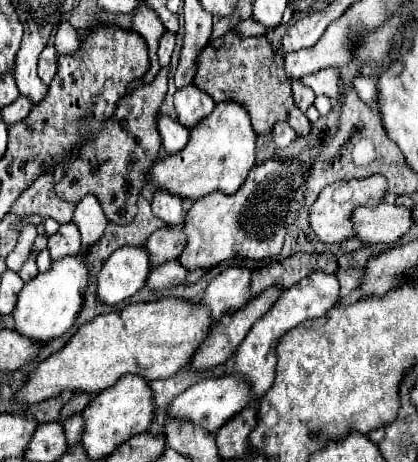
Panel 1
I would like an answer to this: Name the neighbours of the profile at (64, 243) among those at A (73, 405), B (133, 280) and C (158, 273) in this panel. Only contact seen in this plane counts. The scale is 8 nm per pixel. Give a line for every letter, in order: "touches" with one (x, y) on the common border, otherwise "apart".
A: apart
B: apart
C: apart

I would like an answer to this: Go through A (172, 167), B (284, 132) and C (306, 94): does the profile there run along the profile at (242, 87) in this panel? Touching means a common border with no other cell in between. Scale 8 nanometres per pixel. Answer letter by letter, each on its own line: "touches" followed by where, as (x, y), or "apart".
A: touches (245, 110)
B: touches (289, 126)
C: touches (294, 100)

